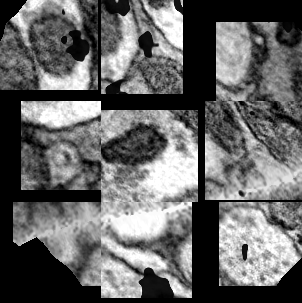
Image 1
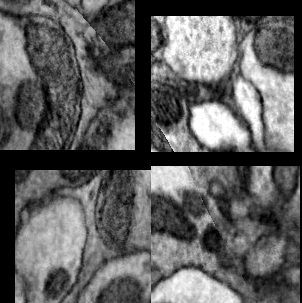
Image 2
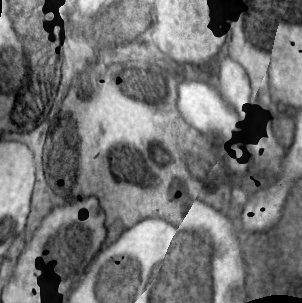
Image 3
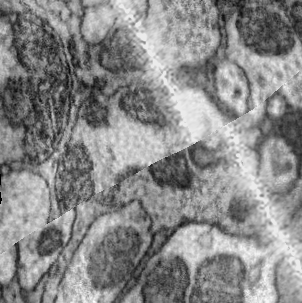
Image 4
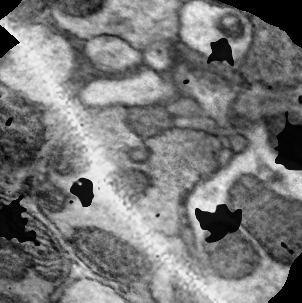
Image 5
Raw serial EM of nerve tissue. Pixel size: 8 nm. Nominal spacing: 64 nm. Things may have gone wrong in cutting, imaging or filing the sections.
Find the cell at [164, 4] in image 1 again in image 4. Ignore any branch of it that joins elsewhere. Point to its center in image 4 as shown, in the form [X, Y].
[12, 215]

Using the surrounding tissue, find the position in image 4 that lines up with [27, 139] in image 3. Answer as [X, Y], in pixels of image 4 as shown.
[40, 169]

